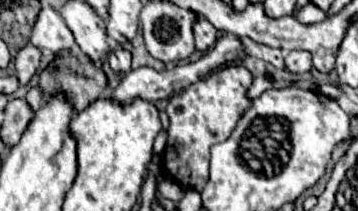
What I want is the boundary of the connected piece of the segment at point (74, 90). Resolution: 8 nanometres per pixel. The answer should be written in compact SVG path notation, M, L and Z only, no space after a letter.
M58 54L40 72L40 88L44 94L50 94L50 90L58 90L58 86L62 86L62 90L70 90L70 94L74 94L74 108L82 110L94 102L94 98L100 98L104 94L108 88L108 78L102 66L96 66L94 62L82 64L70 54Z

